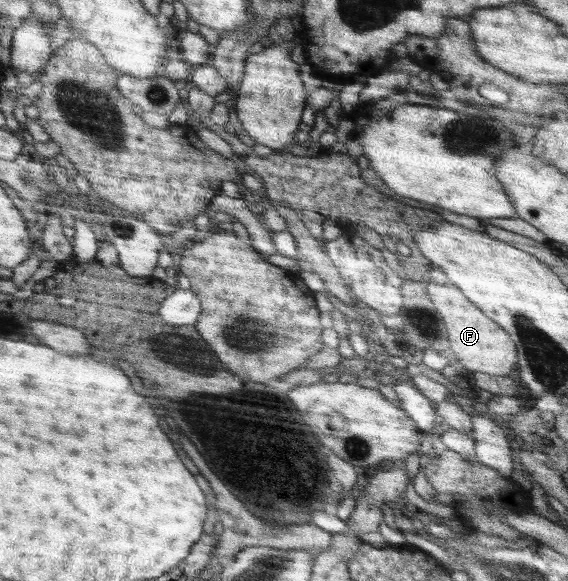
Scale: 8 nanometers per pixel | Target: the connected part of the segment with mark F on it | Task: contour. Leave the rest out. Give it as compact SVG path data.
M429 281L425 286L425 289L427 290L427 294L429 295L433 306L436 307L436 309L438 309L437 312L442 315L441 319L444 319L443 327L447 330L447 341L445 345L456 353L459 362L462 363L467 370L473 373L480 371L480 373L488 373L492 376L507 376L517 364L516 347L514 347L514 343L510 341L508 333L506 333L504 329L500 329L494 321L490 321L476 305L472 305L472 303L462 295L462 291L460 291L458 287L450 285L450 283L438 285L436 282L432 283L432 281Z

